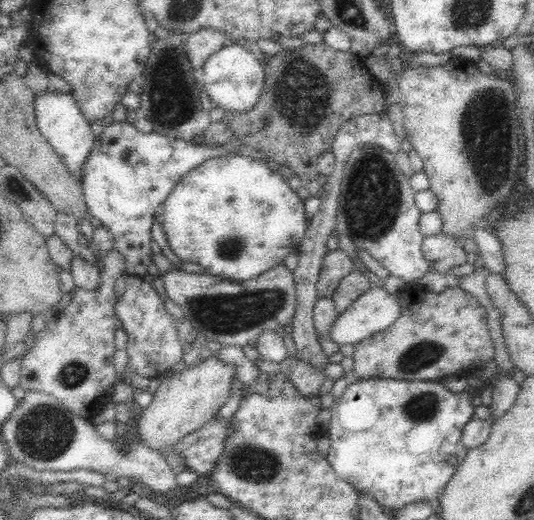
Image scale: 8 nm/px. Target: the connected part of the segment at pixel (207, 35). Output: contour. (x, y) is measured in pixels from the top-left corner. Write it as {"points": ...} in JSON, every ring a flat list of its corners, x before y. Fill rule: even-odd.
{"points":[[203,28,186,36,187,58,191,66,199,72,207,58,227,44,227,38,219,30]]}

